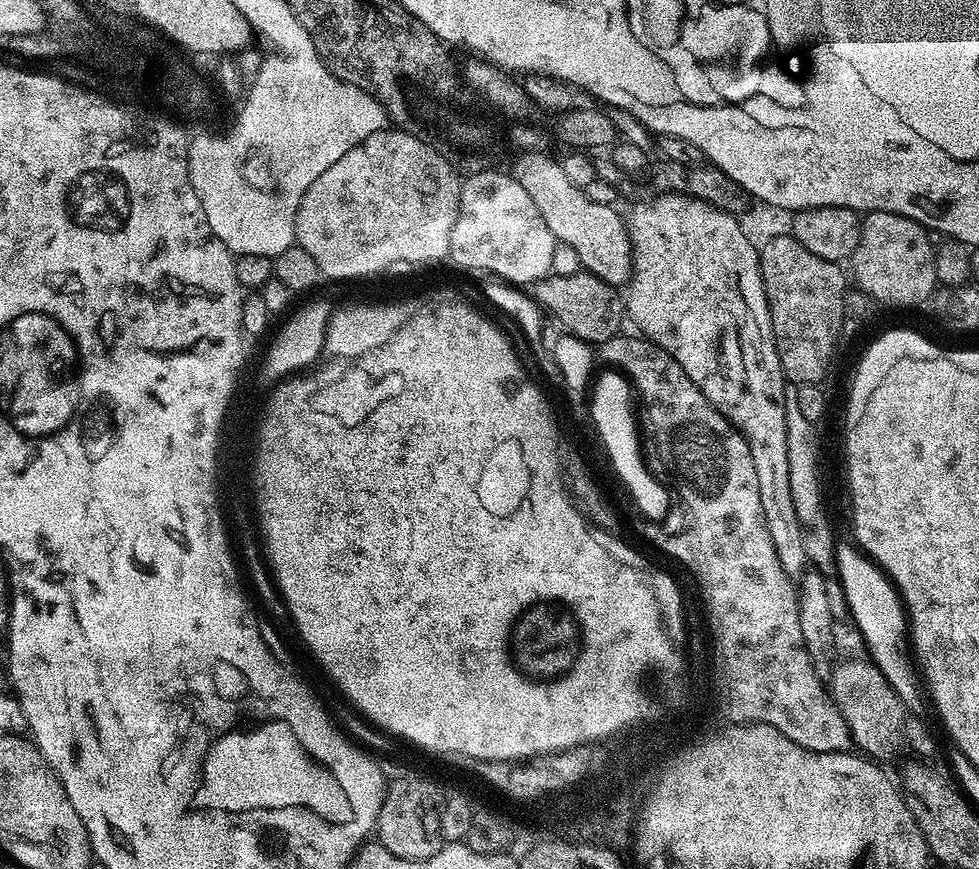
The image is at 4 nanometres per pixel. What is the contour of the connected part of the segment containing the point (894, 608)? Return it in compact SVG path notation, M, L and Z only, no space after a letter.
M837 543L834 559L836 558L836 568L840 571L838 579L844 589L845 598L848 599L852 621L861 632L863 647L868 647L867 655L872 663L878 670L882 670L886 682L894 686L905 705L912 706L919 702L920 692L916 689L917 673L914 671L910 648L906 643L906 612L902 601L891 579L859 547L849 544Z

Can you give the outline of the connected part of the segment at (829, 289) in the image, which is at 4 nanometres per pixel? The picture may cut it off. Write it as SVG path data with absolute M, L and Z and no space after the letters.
M790 236L776 237L759 249L760 273L764 283L764 293L768 299L768 309L772 319L772 335L776 338L776 349L780 365L784 371L784 379L791 384L802 386L819 385L828 372L828 363L836 352L836 339L841 339L843 322L843 306L846 286L844 272L839 263L818 258L818 254L810 254L802 242Z

